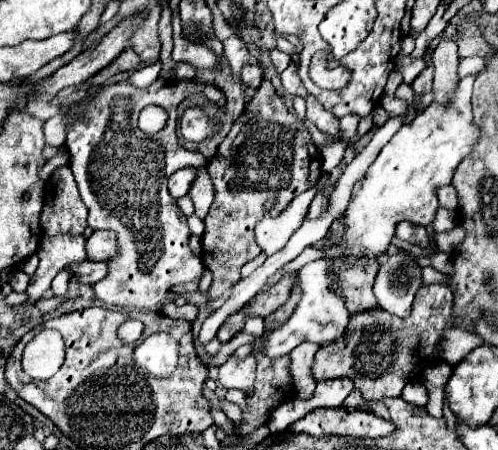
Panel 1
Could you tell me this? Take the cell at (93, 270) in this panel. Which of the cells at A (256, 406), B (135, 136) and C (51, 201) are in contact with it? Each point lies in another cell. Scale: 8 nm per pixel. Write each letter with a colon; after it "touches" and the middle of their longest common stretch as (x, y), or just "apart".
A: apart
B: touches (105, 276)
C: apart

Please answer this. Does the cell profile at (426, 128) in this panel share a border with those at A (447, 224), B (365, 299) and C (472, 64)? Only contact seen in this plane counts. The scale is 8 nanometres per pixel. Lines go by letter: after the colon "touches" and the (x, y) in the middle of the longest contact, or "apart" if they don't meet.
A: touches (434, 215)
B: touches (358, 259)
C: touches (465, 76)

